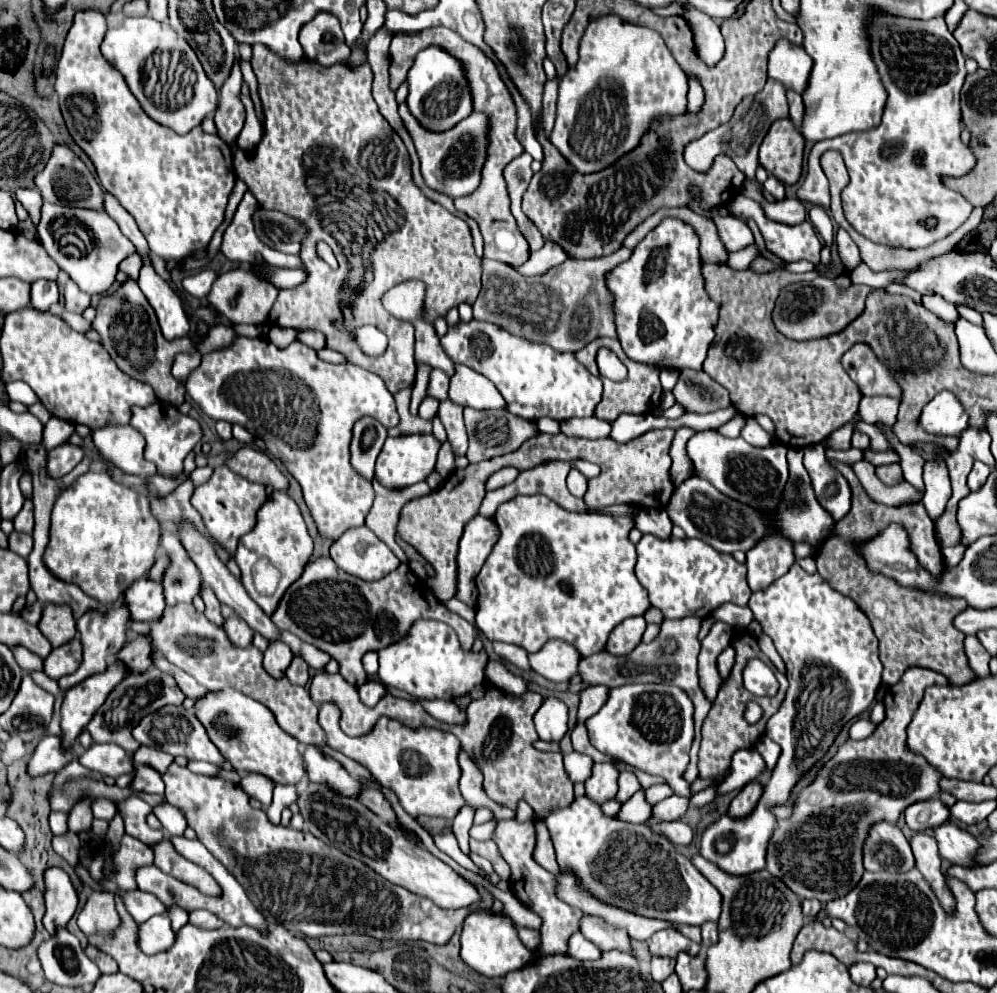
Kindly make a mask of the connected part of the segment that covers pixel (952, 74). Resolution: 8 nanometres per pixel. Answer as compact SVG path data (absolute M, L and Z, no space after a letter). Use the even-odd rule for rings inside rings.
M871 14L871 18L867 20L867 34L869 34L869 50L871 50L873 62L887 90L887 104L883 110L881 124L865 132L843 134L815 144L809 152L807 176L797 190L797 196L801 202L811 202L811 204L823 206L825 210L829 208L827 178L821 176L819 158L827 150L837 150L841 152L851 176L849 186L843 190L843 210L845 210L847 222L871 242L895 246L895 248L899 246L923 248L957 230L973 210L973 206L959 192L949 190L943 184L945 176L963 176L975 166L975 156L959 140L959 134L961 134L959 90L963 86L963 78L967 76L965 56L957 40L953 38L953 34L947 30L943 16L931 18L931 20L915 20L915 18L903 18L903 16ZM927 218L935 218L937 224L933 228L927 228L925 226Z

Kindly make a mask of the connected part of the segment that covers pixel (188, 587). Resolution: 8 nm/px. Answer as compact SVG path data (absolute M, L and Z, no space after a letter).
M169 530L161 532L161 546L165 550L173 550L169 566L165 568L165 574L161 580L165 604L171 606L171 604L177 604L179 600L193 602L193 598L201 594L201 588L203 588L203 578L199 568L183 550L183 544L173 532Z

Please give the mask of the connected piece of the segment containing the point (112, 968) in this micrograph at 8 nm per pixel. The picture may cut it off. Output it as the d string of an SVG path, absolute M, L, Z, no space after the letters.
M87 946L85 952L87 952L87 956L99 966L99 970L101 970L103 974L115 974L115 972L119 970L119 968L117 968L117 962L115 962L109 954L97 950L95 946Z

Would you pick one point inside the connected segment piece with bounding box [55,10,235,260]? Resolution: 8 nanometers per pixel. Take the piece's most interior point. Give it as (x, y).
(176, 187)

